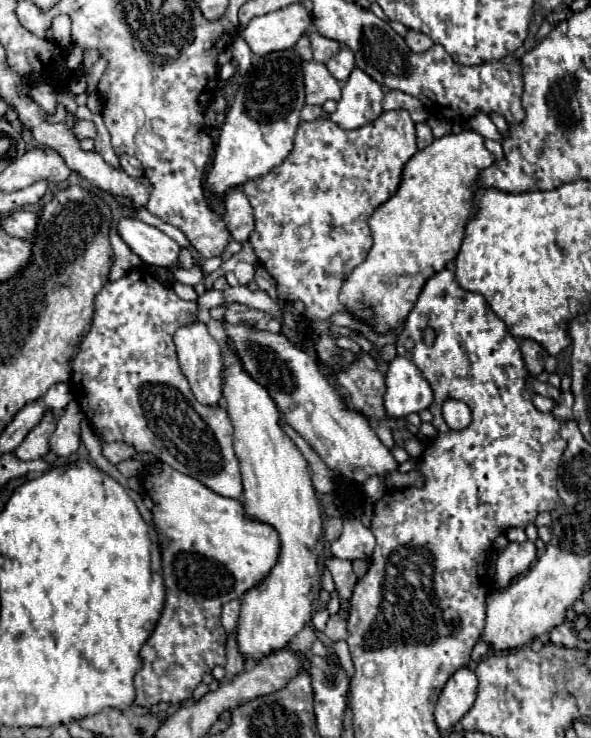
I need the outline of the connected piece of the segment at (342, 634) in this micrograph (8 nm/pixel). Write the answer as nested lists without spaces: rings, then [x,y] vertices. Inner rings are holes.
[[[334,613],[334,615],[330,615],[324,633],[332,641],[346,639],[346,635],[348,635],[348,631],[346,631],[346,613]]]

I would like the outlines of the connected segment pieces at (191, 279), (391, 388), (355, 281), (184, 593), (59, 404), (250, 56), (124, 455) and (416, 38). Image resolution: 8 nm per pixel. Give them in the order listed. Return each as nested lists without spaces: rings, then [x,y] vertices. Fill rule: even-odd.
[[[198,263],[188,271],[176,271],[174,273],[174,279],[180,283],[186,283],[186,285],[196,285],[202,281],[202,277],[204,277],[204,273],[202,273],[202,267]]]
[[[394,357],[386,371],[386,415],[392,419],[420,413],[432,405],[432,389],[418,367],[406,357]]]
[[[476,131],[444,135],[434,139],[424,151],[412,155],[412,159],[402,169],[402,181],[396,193],[380,207],[376,207],[370,217],[370,229],[374,237],[372,249],[368,251],[366,259],[348,275],[340,289],[340,303],[352,317],[364,321],[378,335],[386,335],[406,321],[428,277],[442,271],[450,265],[450,261],[456,259],[466,233],[466,223],[476,211],[474,199],[478,173],[490,167],[494,161],[496,157],[484,147],[484,137]]]
[[[156,463],[142,473],[144,489],[150,495],[154,507],[154,525],[162,539],[162,571],[166,583],[166,605],[162,617],[156,623],[154,633],[142,647],[142,669],[134,677],[136,699],[140,707],[152,707],[162,701],[182,705],[188,701],[196,685],[202,681],[204,673],[212,671],[216,665],[224,665],[224,645],[226,631],[220,623],[220,609],[232,599],[240,599],[248,589],[256,587],[276,565],[280,553],[280,539],[272,525],[262,523],[246,515],[240,499],[230,499],[214,493],[198,479],[178,473],[164,463]]]
[[[56,383],[46,391],[46,395],[42,397],[42,403],[52,411],[62,411],[72,399],[74,399],[74,395],[70,391],[70,385],[68,383]]]
[[[240,36],[233,38],[229,48],[233,54],[233,59],[238,63],[239,73],[244,74],[254,63],[255,55]]]
[[[104,443],[102,445],[102,453],[112,463],[120,463],[120,461],[126,461],[126,459],[136,457],[136,449],[132,445],[126,445],[126,443]]]
[[[408,31],[408,35],[406,35],[406,43],[408,43],[408,47],[410,47],[412,51],[416,51],[416,53],[426,51],[426,49],[430,49],[430,47],[434,45],[432,39],[430,39],[428,35],[418,33],[418,31]]]

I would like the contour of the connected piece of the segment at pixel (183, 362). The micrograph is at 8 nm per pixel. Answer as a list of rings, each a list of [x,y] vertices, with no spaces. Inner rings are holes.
[[[194,321],[176,329],[174,345],[178,351],[180,369],[186,375],[194,397],[204,405],[216,405],[222,397],[222,371],[224,371],[218,341],[208,333],[208,327],[204,323]]]

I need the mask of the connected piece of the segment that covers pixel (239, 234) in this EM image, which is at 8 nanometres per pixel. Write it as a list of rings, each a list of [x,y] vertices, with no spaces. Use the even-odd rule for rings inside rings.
[[[234,187],[232,191],[226,193],[224,205],[226,205],[224,221],[228,231],[232,233],[234,241],[246,243],[250,233],[254,231],[254,215],[252,215],[252,205],[248,203],[248,197],[240,187]]]

